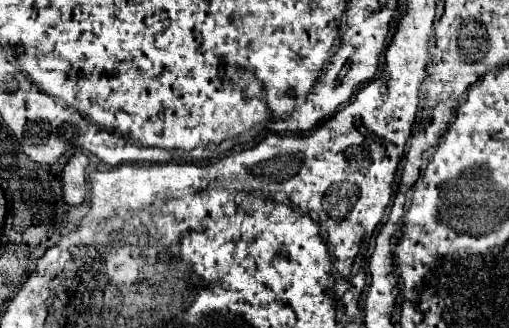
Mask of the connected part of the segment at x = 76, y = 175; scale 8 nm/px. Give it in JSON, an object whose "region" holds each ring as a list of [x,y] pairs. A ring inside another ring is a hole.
{"region":[[[74,153],[60,173],[62,199],[68,205],[82,205],[88,193],[88,157],[84,153]]]}

